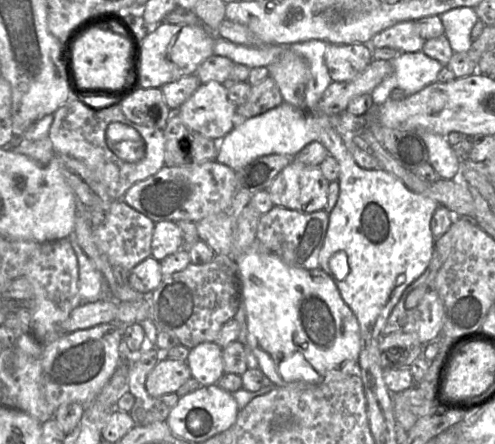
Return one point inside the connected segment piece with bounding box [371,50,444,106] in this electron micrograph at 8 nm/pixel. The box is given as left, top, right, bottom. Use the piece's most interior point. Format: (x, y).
(413, 71)

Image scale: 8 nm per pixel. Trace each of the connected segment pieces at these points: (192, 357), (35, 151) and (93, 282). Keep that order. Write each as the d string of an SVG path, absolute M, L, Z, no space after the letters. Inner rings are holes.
M202 342L190 349L186 362L192 378L202 387L216 384L224 374L222 347L215 342Z
M54 114L44 116L24 133L24 137L28 141L9 149L26 155L39 164L48 164L55 156L52 142L48 136L53 121Z
M75 230L68 238L72 244L78 261L78 288L82 303L96 302L102 299L103 276L78 244Z

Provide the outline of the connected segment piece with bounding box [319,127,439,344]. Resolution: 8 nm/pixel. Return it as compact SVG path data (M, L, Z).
M332 127L323 128L319 136L319 142L327 149L329 155L333 156L339 164L338 183L340 187L336 205L329 213L328 229L325 235L322 249L319 254L319 264L320 268L325 273L327 273L335 282L343 301L356 316L360 327L361 340L365 341L365 343L368 344L368 332L376 332L376 338L381 338L383 336L382 329L385 326L386 321L394 306L400 300L403 292L410 284L418 279L429 266L433 255L434 243L436 240L432 235L430 223L435 210L439 206L439 203L427 196L411 191L402 181L384 170L365 169L359 167L354 161L347 147L345 146L342 137Z

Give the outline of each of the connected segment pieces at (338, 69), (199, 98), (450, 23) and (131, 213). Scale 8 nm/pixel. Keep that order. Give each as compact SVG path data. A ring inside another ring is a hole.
M361 43L328 44L324 60L332 81L349 81L372 62L372 48Z
M209 81L199 88L178 108L177 112L183 123L202 136L220 141L237 124L237 106L228 98L227 88L223 83Z
M454 8L442 13L440 19L453 52L468 52L473 43L471 38L472 29L479 20L474 8Z
M123 199L114 200L110 204L104 222L94 227L93 239L98 249L106 255L108 261L128 272L151 257L151 244L155 222L144 214L128 206Z

